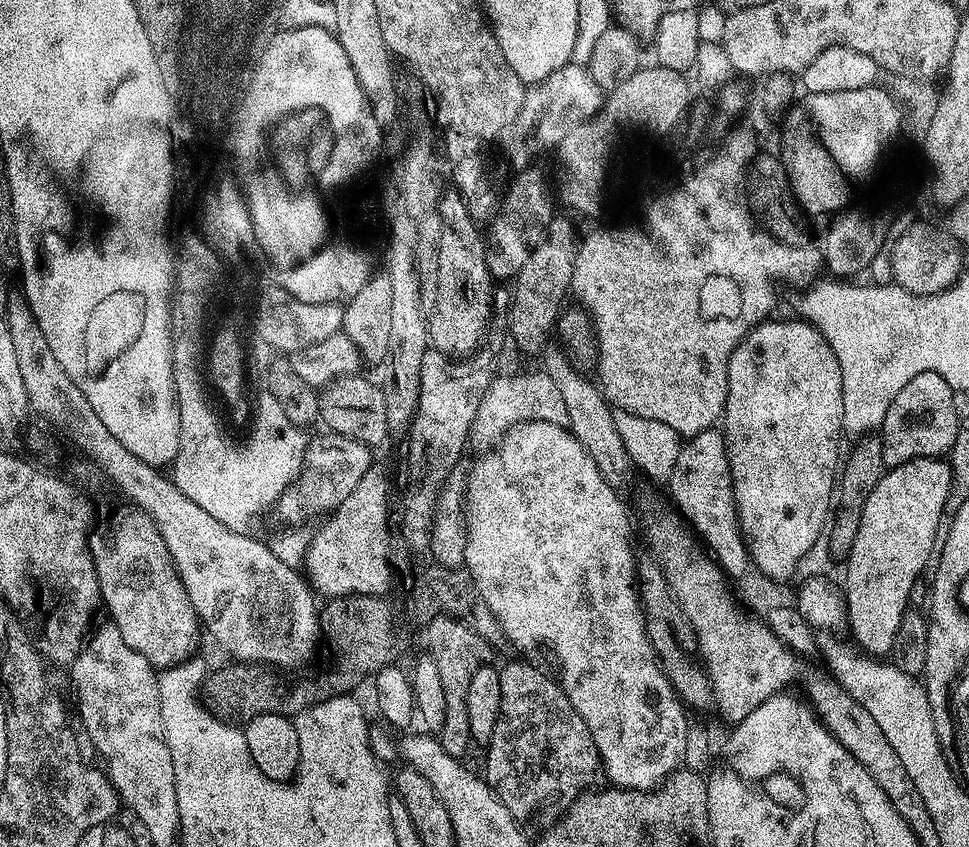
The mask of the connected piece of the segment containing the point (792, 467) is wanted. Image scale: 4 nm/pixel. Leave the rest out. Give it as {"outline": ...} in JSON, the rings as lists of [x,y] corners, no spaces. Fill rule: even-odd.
{"outline":[[[769,318],[763,324],[757,324],[730,354],[728,397],[724,403],[722,417],[724,445],[728,451],[728,465],[732,471],[732,493],[736,499],[736,516],[740,520],[740,533],[744,536],[744,543],[748,545],[748,552],[752,555],[752,563],[755,568],[762,570],[762,574],[768,579],[777,582],[782,582],[788,572],[792,571],[792,568],[805,563],[809,559],[807,557],[808,551],[819,540],[821,543],[822,533],[830,520],[830,509],[834,504],[834,489],[838,484],[838,465],[842,460],[842,448],[840,452],[840,440],[842,441],[842,370],[838,370],[838,358],[834,358],[834,350],[830,350],[826,338],[822,338],[822,334],[814,325],[803,318],[791,319]]]}

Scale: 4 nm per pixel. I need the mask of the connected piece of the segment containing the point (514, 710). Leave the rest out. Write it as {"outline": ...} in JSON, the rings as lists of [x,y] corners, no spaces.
{"outline":[[[520,665],[510,669],[501,667],[499,673],[501,704],[493,736],[486,744],[488,749],[486,779],[492,791],[506,806],[506,810],[510,810],[515,820],[525,825],[533,824],[534,827],[540,828],[539,830],[544,830],[560,820],[568,808],[595,785],[592,783],[596,780],[596,772],[598,776],[602,768],[600,756],[596,753],[594,738],[586,722],[582,722],[578,714],[572,713],[565,703],[564,696],[561,696],[548,680],[544,680],[543,676],[530,668],[523,668]]]}

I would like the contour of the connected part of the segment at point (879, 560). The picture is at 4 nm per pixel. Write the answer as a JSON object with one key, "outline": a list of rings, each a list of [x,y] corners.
{"outline":[[[923,456],[900,464],[897,468],[888,468],[878,486],[874,486],[874,490],[870,490],[866,498],[862,522],[858,526],[858,534],[854,534],[854,546],[846,557],[848,577],[844,580],[842,595],[846,605],[846,624],[847,627],[852,627],[851,639],[869,657],[884,658],[893,651],[900,623],[910,608],[908,599],[912,596],[912,587],[915,586],[916,579],[923,574],[928,559],[929,564],[933,559],[934,549],[938,544],[936,531],[945,519],[944,507],[951,489],[951,463],[944,458]]]}

